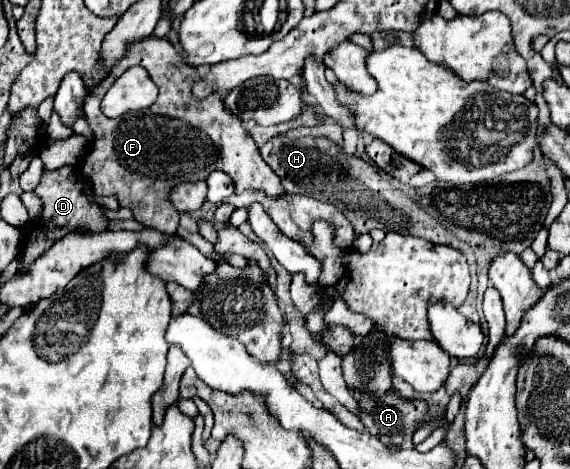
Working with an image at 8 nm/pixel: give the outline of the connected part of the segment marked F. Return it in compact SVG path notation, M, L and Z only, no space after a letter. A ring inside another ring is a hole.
M143 37L127 49L127 55L115 63L109 76L102 81L96 90L85 101L84 112L86 121L92 131L95 131L93 145L85 157L85 163L91 167L91 185L95 189L95 195L103 197L117 197L121 207L129 207L133 213L133 219L141 225L147 225L151 229L157 229L167 235L175 235L179 229L179 211L173 207L169 201L169 191L171 187L183 183L183 181L205 181L211 171L225 171L233 183L237 185L237 193L243 191L265 191L271 197L283 195L283 185L275 171L263 161L259 147L255 145L253 137L245 131L243 123L235 115L227 115L223 101L219 95L209 95L207 99L195 99L191 95L193 83L199 79L197 69L189 67L183 63L183 57L175 51L175 47L163 39L163 37ZM139 65L145 67L159 87L159 99L141 111L125 113L121 119L109 119L101 113L102 98L109 90L111 85L125 72L129 67Z

